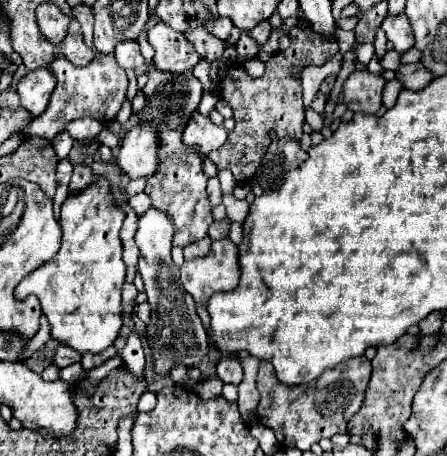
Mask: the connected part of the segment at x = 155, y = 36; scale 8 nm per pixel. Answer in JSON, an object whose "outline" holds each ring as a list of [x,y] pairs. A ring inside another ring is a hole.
{"outline":[[[164,21],[148,29],[148,43],[154,47],[154,63],[162,71],[184,73],[200,61],[200,55],[184,33],[176,33],[172,27],[164,25]]]}

